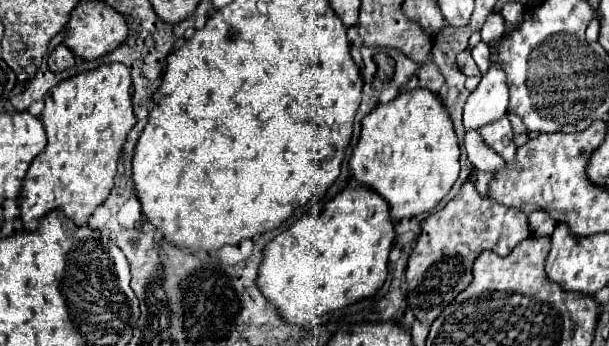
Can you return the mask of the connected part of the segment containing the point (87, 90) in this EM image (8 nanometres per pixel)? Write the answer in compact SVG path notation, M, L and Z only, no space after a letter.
M120 63L102 65L94 71L80 73L76 77L70 77L62 83L58 83L48 97L44 97L44 111L42 111L42 127L48 135L46 149L32 161L22 193L20 193L20 219L24 223L24 229L36 231L38 219L48 215L54 209L60 209L68 219L72 219L78 227L86 225L90 215L98 205L106 201L114 187L114 175L116 175L116 163L122 153L122 147L126 143L128 131L134 127L136 117L132 111L132 97L130 97L130 71L128 67Z

